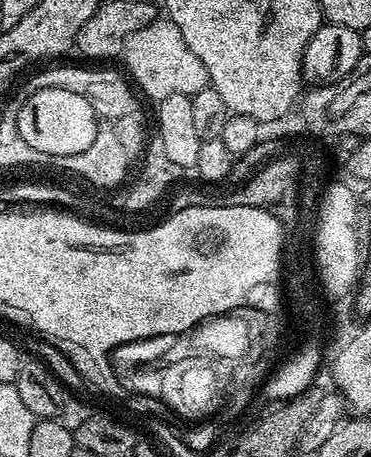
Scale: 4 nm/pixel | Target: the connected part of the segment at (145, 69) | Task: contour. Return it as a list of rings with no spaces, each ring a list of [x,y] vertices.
[[[167,17],[155,18],[151,25],[143,25],[143,29],[126,37],[123,44],[124,59],[124,70],[128,78],[135,84],[136,90],[142,96],[145,94],[150,101],[171,97],[171,93],[183,93],[191,97],[199,93],[199,89],[210,86],[209,74],[203,61],[199,61],[199,57],[187,49],[187,41],[183,41],[179,25]]]

